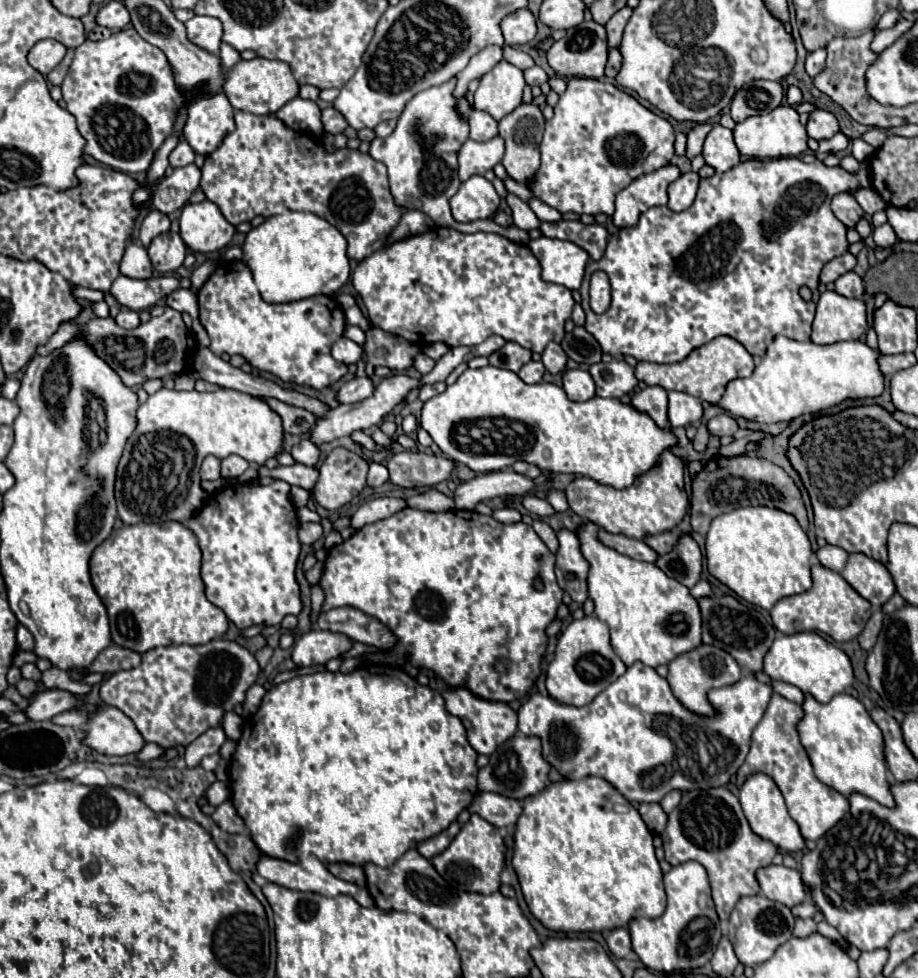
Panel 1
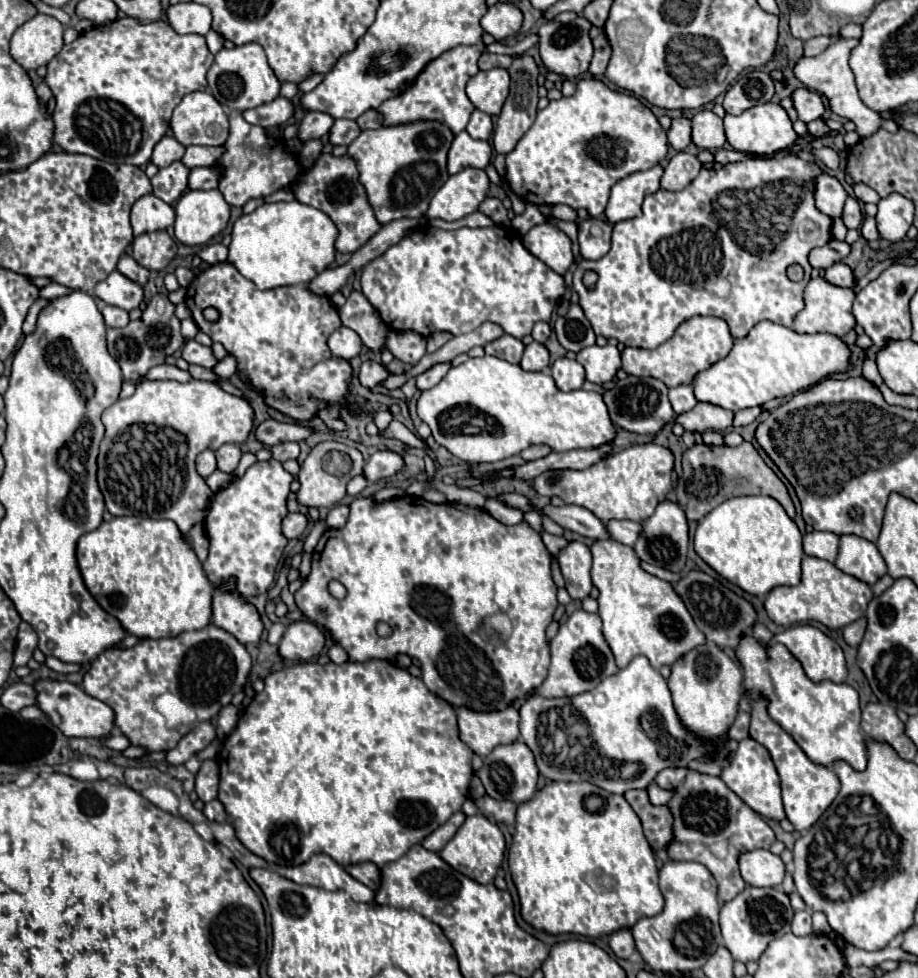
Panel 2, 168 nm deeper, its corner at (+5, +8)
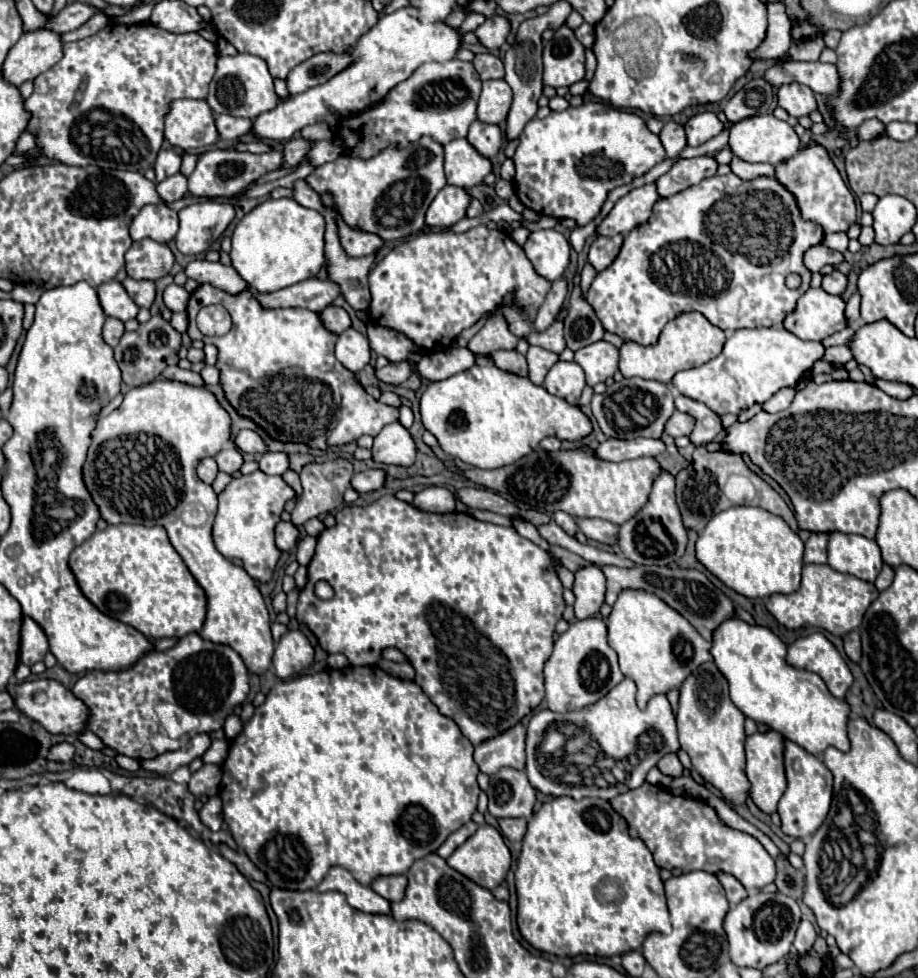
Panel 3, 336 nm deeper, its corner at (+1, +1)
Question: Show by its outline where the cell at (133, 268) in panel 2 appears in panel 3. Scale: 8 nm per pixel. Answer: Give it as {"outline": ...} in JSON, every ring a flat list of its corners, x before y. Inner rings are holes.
{"outline":[[126,276,122,286,126,288,126,292,130,294,130,298,140,306,140,308,150,308,150,304,154,302,154,282,150,280,136,280]]}

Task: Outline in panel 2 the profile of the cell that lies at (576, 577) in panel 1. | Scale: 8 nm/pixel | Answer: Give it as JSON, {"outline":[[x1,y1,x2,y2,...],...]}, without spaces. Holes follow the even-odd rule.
{"outline":[[572,541,558,555,558,563,560,563,562,575,566,579,566,591,570,593,570,597,578,599,578,601,588,597,592,591,592,577,590,577,592,553,590,553,588,545,584,545,580,541]]}

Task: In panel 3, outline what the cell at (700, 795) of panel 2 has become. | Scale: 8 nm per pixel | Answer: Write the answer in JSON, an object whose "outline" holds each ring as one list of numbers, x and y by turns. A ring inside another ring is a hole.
{"outline":[[718,872,716,876,718,876,720,884,724,886,724,890,726,890,726,898,728,898,728,902,730,902,730,904,738,904,742,898,746,898,746,896,748,896,746,888,744,888,744,886,742,886,742,884,732,876,732,874]]}

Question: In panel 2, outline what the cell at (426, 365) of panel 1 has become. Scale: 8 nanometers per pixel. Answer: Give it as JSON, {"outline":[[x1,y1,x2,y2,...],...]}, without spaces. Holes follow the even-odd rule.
{"outline":[[388,329,386,349,402,363,414,365,426,355,426,339,414,331]]}

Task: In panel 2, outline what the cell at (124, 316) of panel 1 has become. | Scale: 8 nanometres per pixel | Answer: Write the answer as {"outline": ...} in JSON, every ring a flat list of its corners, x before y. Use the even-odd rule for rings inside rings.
{"outline":[[106,305,102,309,102,315,104,315,104,321,108,327,126,327,128,325,128,311,124,309,118,309,114,305]]}

